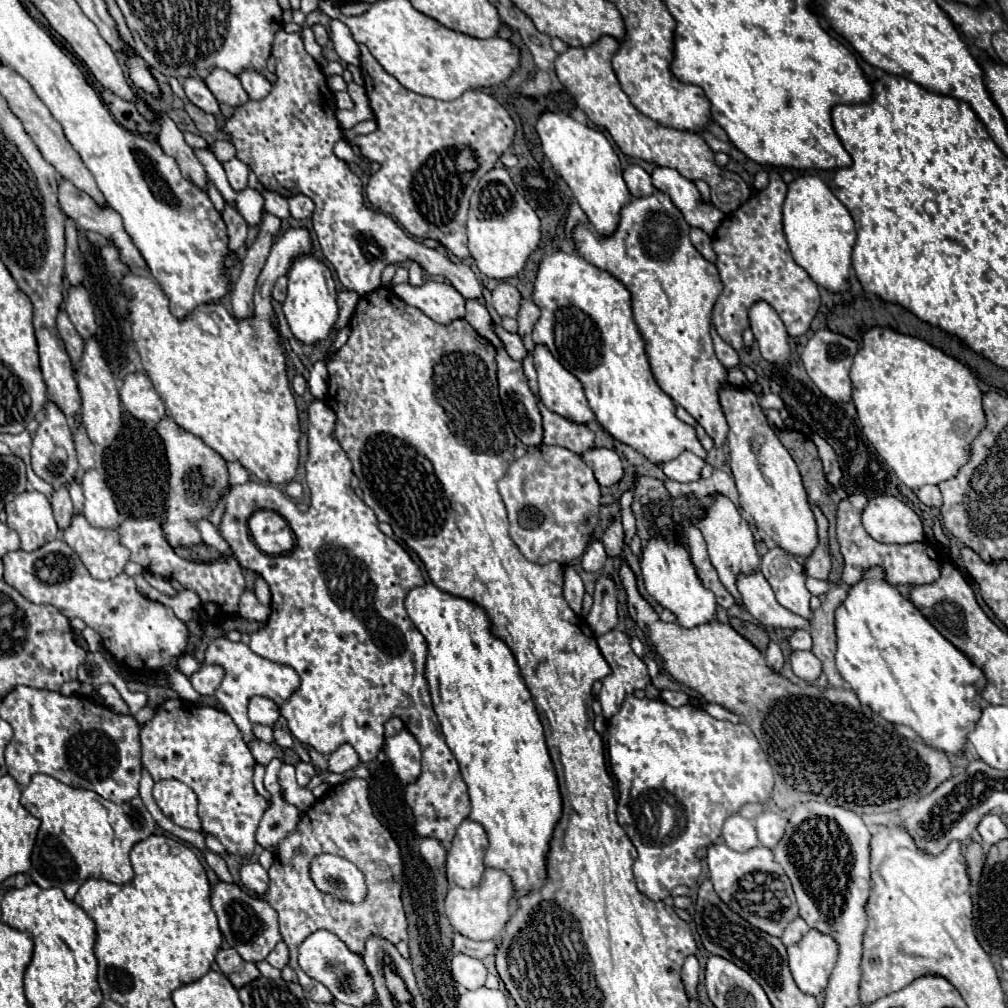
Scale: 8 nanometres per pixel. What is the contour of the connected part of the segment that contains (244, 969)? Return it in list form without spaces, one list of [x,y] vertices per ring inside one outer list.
[[[223,948],[217,952],[217,964],[221,972],[229,978],[235,988],[241,988],[259,976],[259,970],[253,962],[243,960],[233,948]]]

